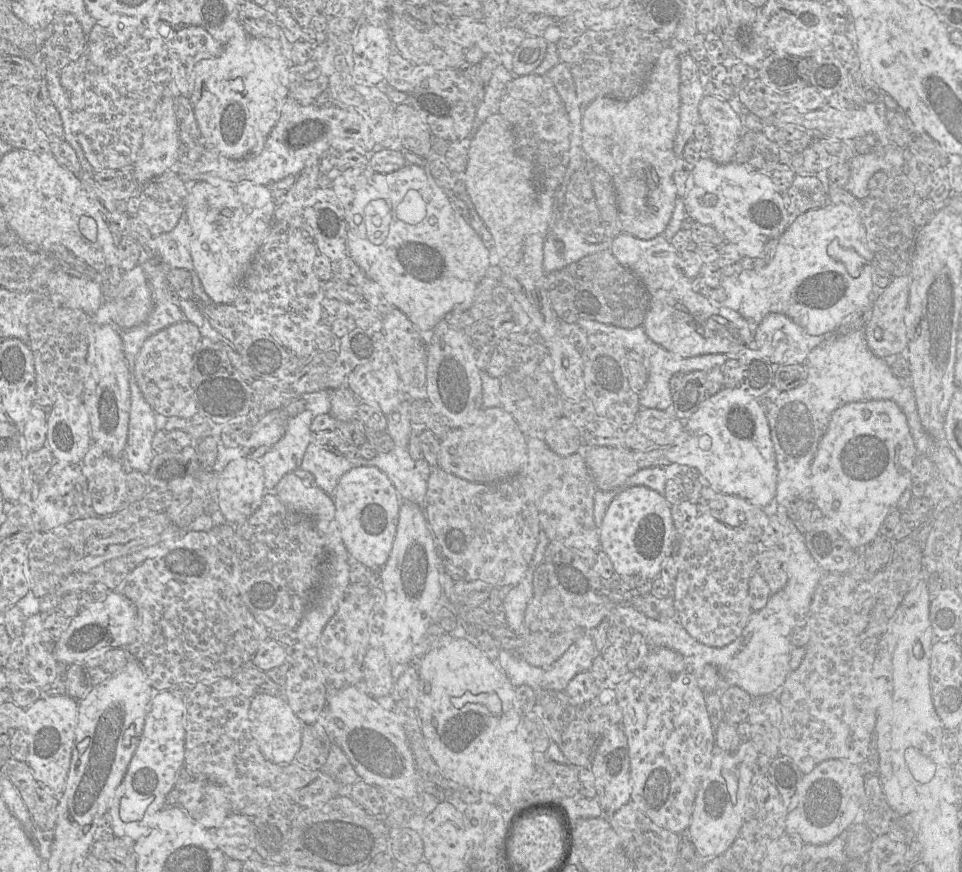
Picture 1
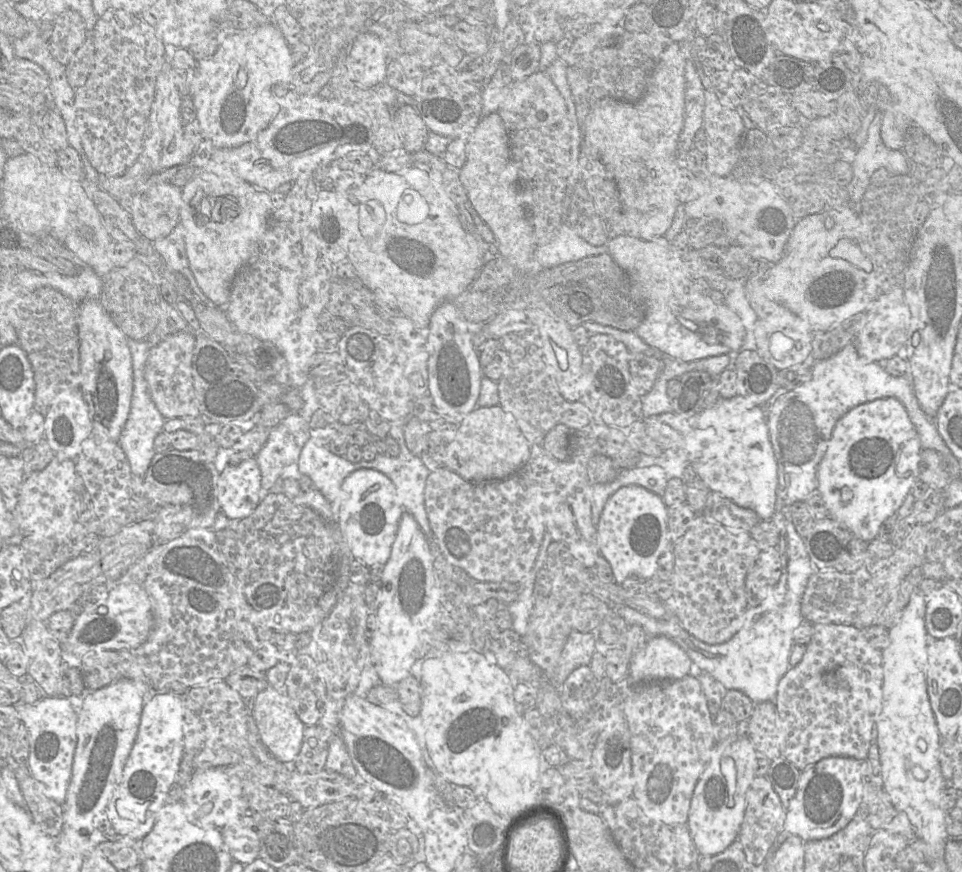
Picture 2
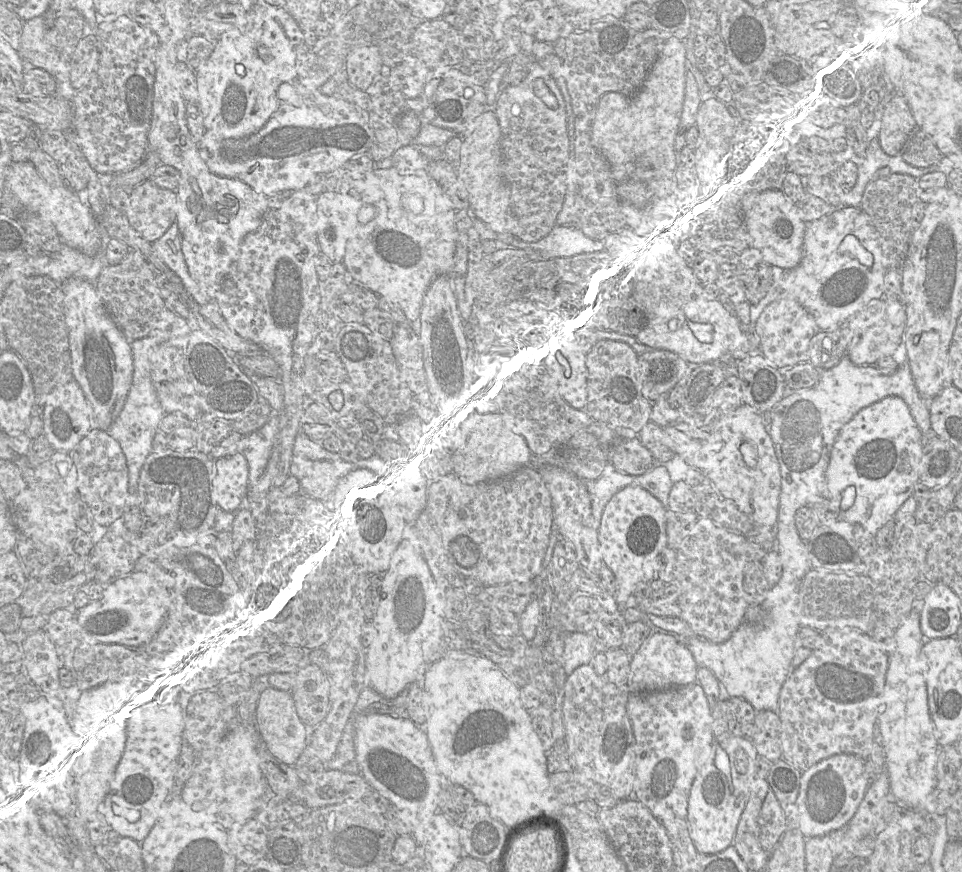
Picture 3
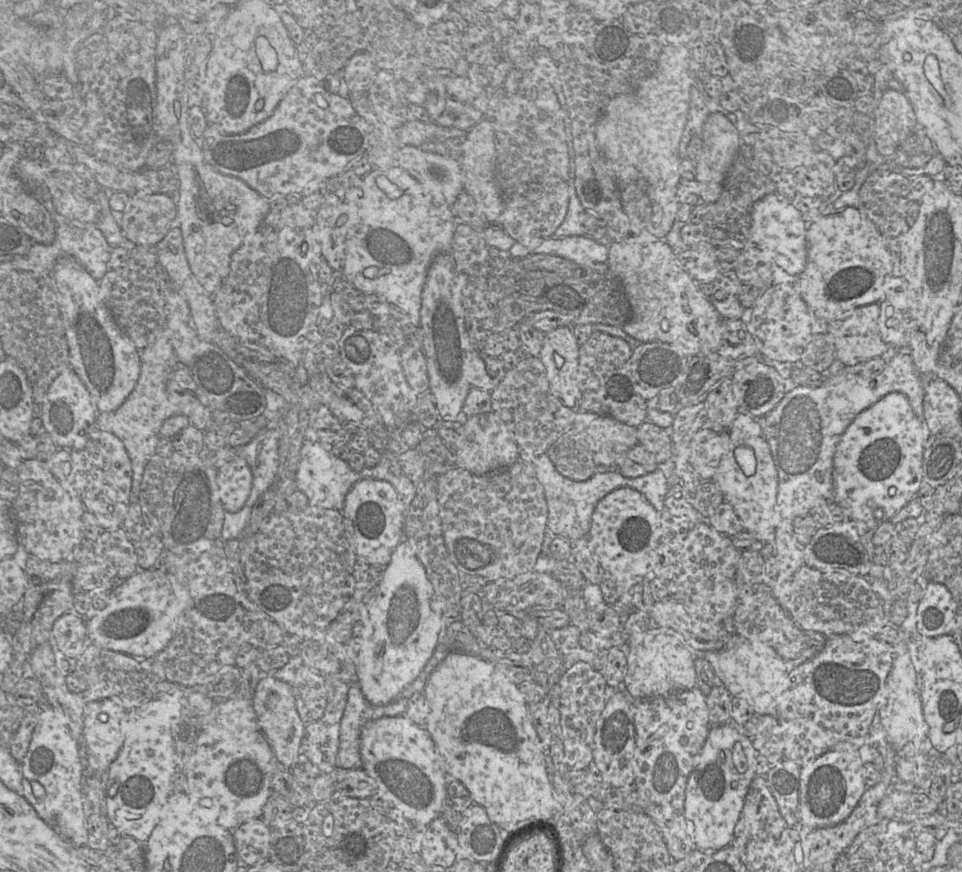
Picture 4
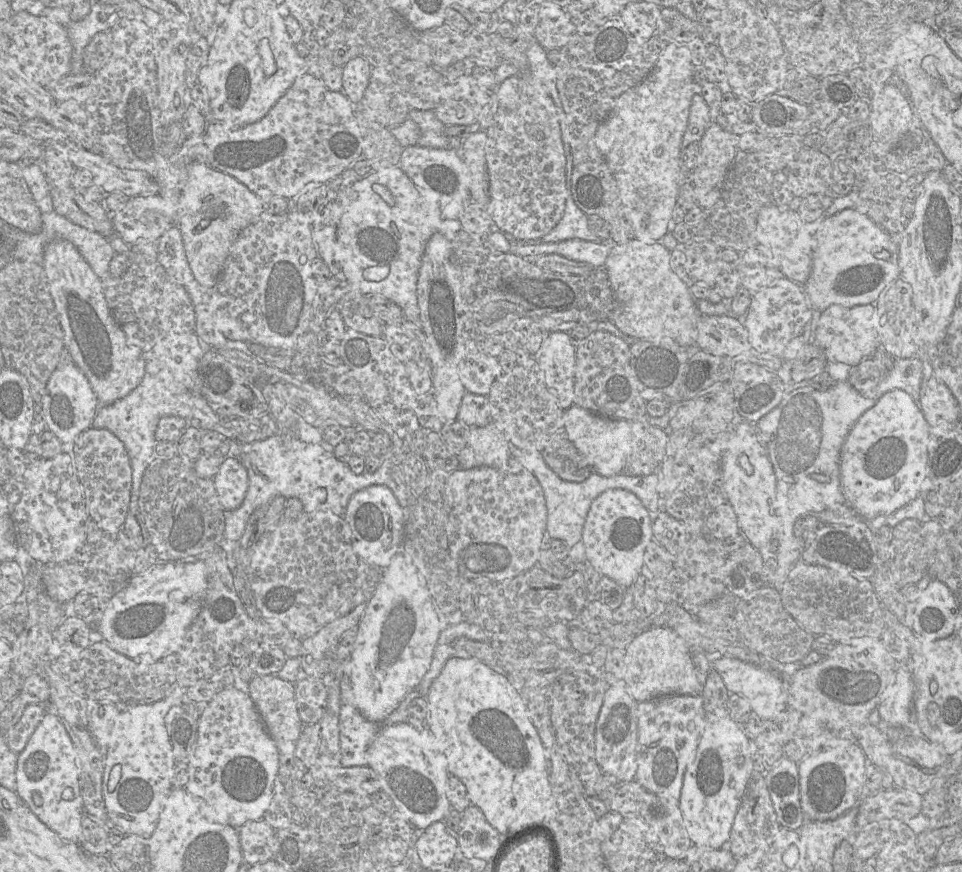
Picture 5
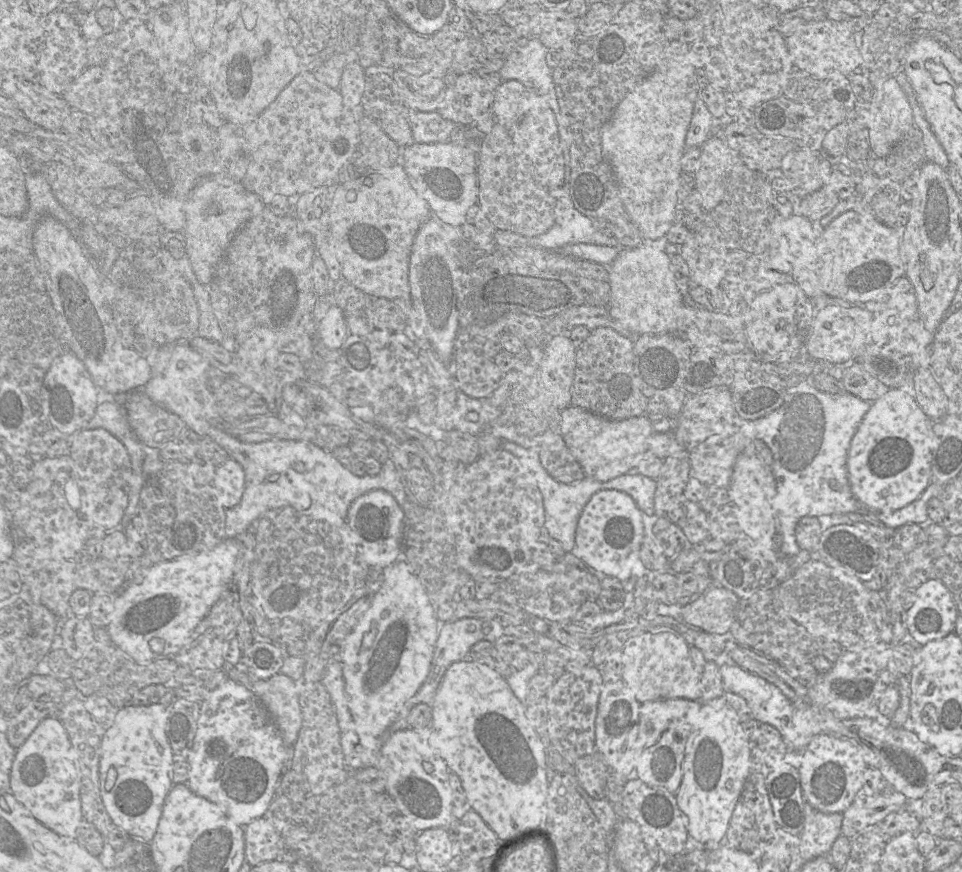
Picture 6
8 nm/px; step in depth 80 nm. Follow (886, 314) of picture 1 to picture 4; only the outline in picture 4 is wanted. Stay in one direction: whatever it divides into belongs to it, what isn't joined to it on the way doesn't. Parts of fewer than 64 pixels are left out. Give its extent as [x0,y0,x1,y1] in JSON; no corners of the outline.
[827,302,890,366]

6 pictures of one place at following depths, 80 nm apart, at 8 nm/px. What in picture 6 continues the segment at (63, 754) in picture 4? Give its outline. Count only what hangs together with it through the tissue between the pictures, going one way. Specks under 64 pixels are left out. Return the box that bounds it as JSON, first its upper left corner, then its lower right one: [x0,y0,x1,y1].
[10,718,83,838]

